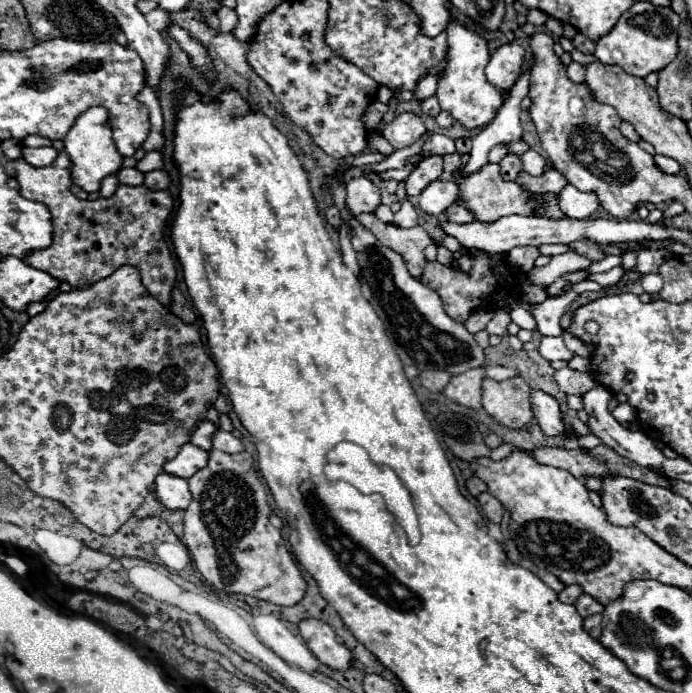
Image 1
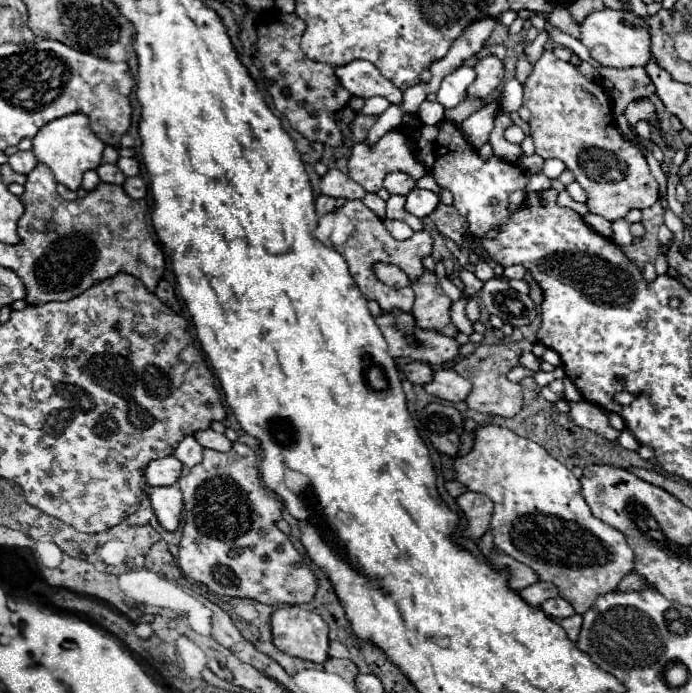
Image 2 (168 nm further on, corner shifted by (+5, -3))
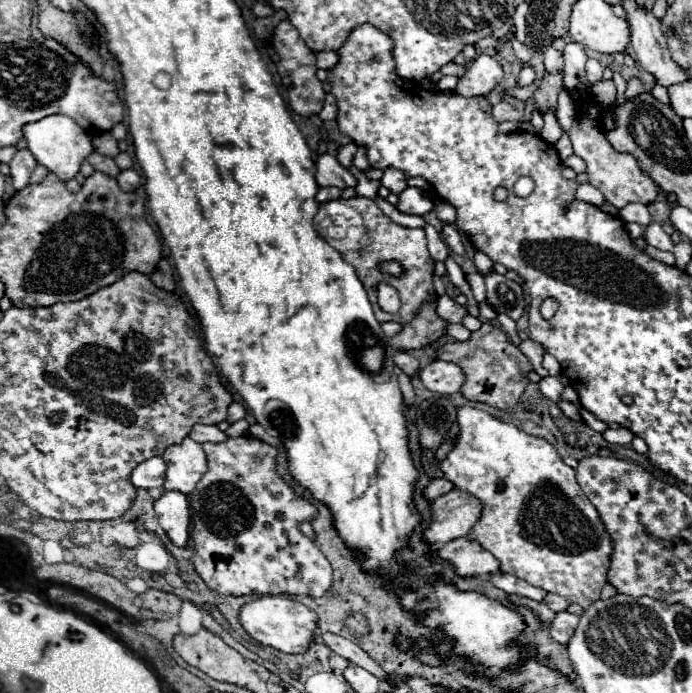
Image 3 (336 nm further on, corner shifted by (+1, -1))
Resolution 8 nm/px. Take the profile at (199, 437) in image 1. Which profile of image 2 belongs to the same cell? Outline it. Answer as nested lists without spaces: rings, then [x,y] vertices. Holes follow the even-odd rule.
[[[187,435],[187,437],[177,445],[177,449],[173,451],[173,455],[183,463],[185,471],[187,471],[187,469],[191,469],[193,465],[201,463],[201,459],[203,459],[203,447],[197,443],[197,439],[195,439],[193,435]]]

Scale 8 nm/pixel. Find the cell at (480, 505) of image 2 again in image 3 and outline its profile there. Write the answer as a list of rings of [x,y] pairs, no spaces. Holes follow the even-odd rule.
[[[453,489],[431,503],[431,523],[423,531],[421,539],[431,545],[443,545],[451,539],[465,537],[477,523],[479,513],[481,503],[475,497]]]

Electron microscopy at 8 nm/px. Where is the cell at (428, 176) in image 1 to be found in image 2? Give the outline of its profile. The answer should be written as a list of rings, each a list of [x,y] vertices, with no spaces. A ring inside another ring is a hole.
[[[397,171],[397,173],[389,173],[389,175],[385,177],[385,185],[383,185],[383,187],[385,187],[391,195],[407,195],[415,185],[417,185],[417,181],[415,181],[411,175]]]

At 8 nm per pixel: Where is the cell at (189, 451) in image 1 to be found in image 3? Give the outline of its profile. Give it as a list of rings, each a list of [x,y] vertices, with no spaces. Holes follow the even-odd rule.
[[[151,457],[143,463],[139,463],[133,471],[131,471],[131,483],[135,487],[143,487],[143,489],[153,489],[153,487],[161,487],[165,481],[165,461],[161,457]]]

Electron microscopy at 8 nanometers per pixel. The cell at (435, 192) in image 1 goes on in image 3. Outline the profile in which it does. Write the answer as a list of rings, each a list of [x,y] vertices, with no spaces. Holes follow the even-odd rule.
[[[407,187],[403,193],[399,193],[397,209],[407,215],[425,215],[433,209],[433,201],[421,189]]]

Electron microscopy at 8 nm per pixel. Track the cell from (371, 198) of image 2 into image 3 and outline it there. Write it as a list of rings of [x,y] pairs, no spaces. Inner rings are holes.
[[[349,167],[349,171],[355,175],[355,179],[357,179],[357,187],[355,187],[355,191],[359,193],[359,195],[363,195],[363,197],[369,197],[369,199],[373,199],[375,195],[377,195],[377,189],[379,189],[379,181],[371,181],[371,179],[367,179],[357,167]]]

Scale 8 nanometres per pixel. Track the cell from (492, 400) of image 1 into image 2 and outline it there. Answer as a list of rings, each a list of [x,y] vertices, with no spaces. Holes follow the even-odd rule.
[[[479,345],[471,357],[459,359],[453,365],[453,369],[473,383],[473,391],[469,393],[469,397],[465,401],[469,405],[469,409],[487,413],[487,415],[499,415],[499,417],[517,415],[523,407],[521,385],[511,383],[507,379],[507,371],[515,365],[519,365],[519,357],[507,345]]]

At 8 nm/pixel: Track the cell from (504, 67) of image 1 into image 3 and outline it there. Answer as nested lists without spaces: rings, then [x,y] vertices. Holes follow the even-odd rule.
[[[481,53],[467,65],[467,71],[459,77],[455,91],[463,97],[487,95],[503,79],[503,69],[499,61],[487,53]]]

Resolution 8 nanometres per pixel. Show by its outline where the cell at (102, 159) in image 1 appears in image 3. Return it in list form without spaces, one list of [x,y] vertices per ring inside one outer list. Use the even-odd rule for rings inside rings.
[[[63,115],[43,117],[39,121],[23,125],[23,139],[27,141],[27,149],[33,153],[35,161],[55,173],[61,181],[69,181],[79,173],[81,163],[93,151],[93,143],[87,131],[83,131],[73,119]]]

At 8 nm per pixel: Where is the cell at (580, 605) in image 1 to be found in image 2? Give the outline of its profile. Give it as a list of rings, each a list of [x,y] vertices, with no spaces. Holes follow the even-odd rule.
[[[557,597],[557,599],[549,599],[547,603],[541,605],[545,613],[549,613],[551,617],[555,617],[557,621],[561,619],[567,619],[567,617],[573,617],[575,615],[575,609],[571,607],[571,603],[567,603],[563,597]]]

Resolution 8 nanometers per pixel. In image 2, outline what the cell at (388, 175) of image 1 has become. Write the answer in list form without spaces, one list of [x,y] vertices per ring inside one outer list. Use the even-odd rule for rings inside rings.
[[[397,129],[385,133],[375,145],[357,143],[357,145],[353,147],[353,153],[351,153],[351,157],[349,157],[349,177],[351,177],[353,181],[357,181],[365,191],[377,193],[377,191],[383,187],[385,175],[387,175],[387,173],[393,173],[393,171],[409,173],[409,175],[413,175],[416,181],[427,173],[423,165],[419,165],[419,163],[415,165],[413,153],[405,147],[405,135],[399,133]]]

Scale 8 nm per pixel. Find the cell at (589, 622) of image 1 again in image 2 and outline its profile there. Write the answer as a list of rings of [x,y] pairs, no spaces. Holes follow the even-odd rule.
[[[573,615],[573,617],[563,619],[563,621],[559,621],[559,623],[561,623],[561,627],[567,631],[569,639],[571,639],[571,641],[577,641],[579,631],[581,631],[581,625],[583,625],[583,617],[581,617],[581,615]]]

